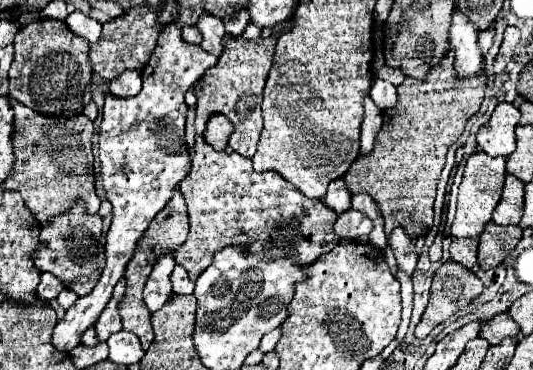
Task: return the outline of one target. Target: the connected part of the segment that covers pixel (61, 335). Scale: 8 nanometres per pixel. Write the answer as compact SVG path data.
M169 24L165 26L163 34L159 36L153 54L147 66L143 68L143 90L133 96L133 98L117 98L113 94L105 94L105 104L103 104L103 116L99 124L99 160L101 160L101 186L105 192L105 198L113 204L113 222L107 232L107 244L105 244L105 256L107 264L105 270L93 288L91 294L79 298L65 314L63 320L57 322L53 330L53 344L61 352L71 352L79 342L81 334L95 324L103 308L107 306L113 286L123 278L125 266L133 256L135 242L141 238L149 222L155 218L155 214L167 204L171 198L173 190L179 186L181 178L187 174L191 168L189 152L185 148L185 116L187 116L187 104L185 104L185 92L205 74L205 70L213 68L217 64L217 56L205 52L199 44L189 44L181 38L179 28Z

